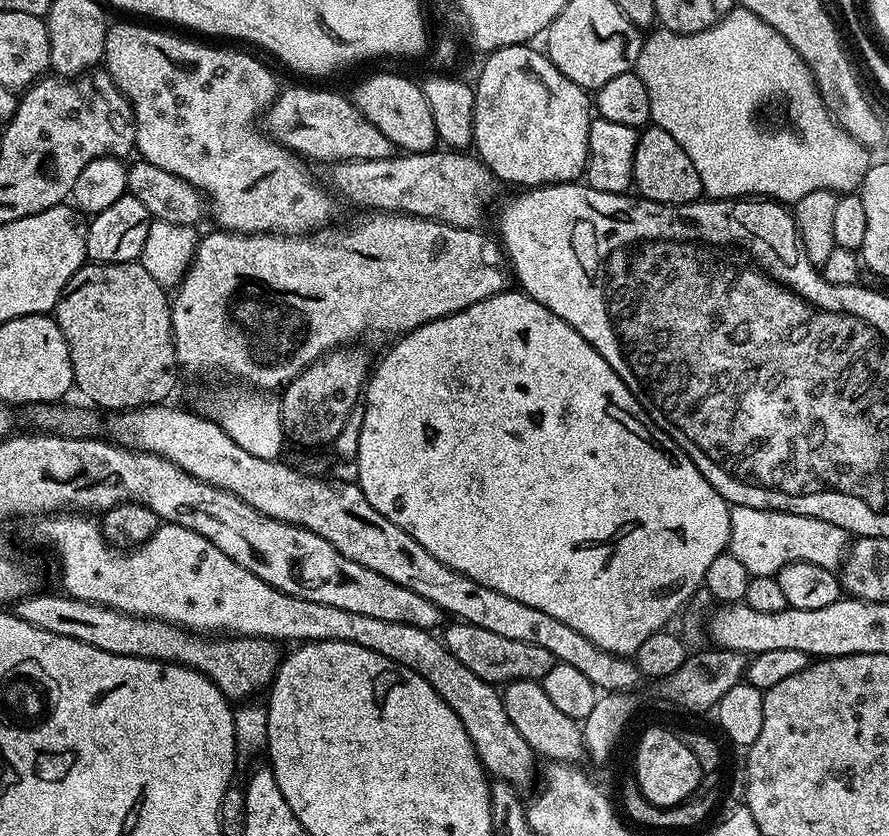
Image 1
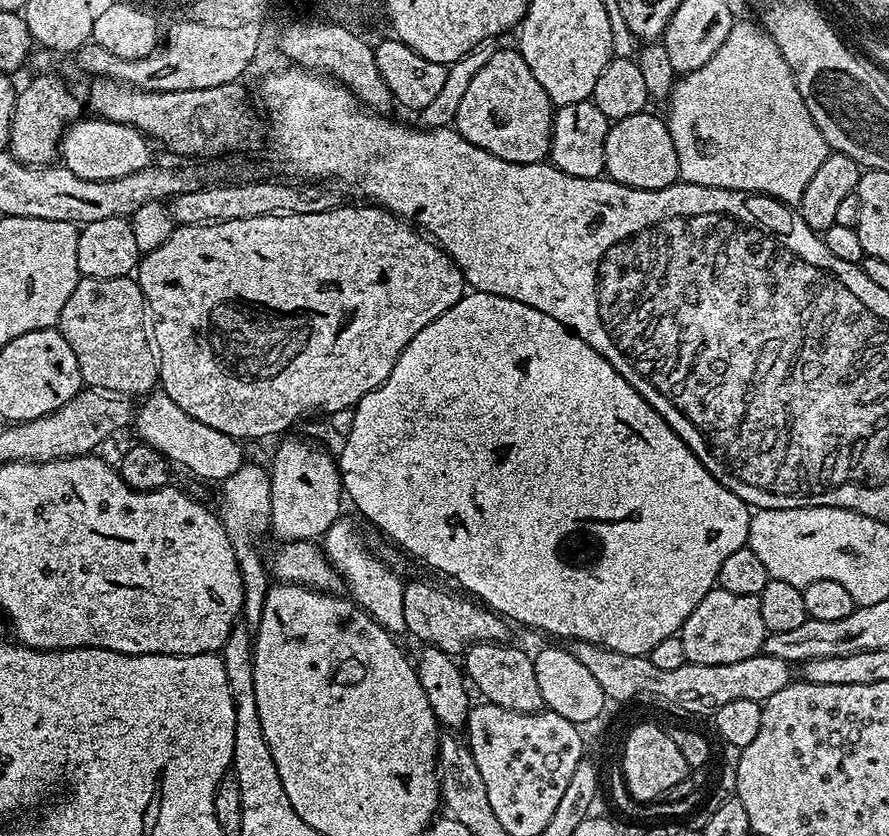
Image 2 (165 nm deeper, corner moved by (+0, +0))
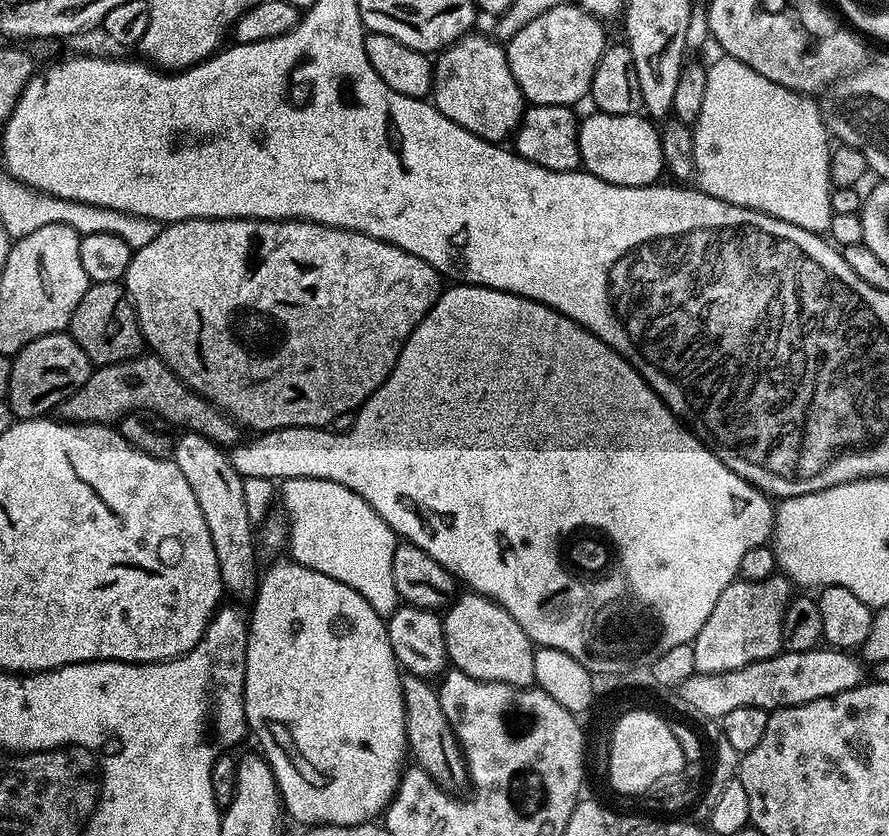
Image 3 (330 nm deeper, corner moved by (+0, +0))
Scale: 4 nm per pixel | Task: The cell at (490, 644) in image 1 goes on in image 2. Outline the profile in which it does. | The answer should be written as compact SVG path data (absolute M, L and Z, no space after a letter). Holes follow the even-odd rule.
M405 583L402 611L406 617L407 635L417 636L421 645L442 650L453 658L467 652L471 644L509 643L509 625L500 613L493 612L463 595L460 596L451 596L440 588L427 588L424 584Z

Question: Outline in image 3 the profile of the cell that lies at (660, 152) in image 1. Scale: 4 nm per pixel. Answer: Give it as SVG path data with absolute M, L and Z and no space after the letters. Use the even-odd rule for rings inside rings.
M599 110L593 113L593 116L588 116L585 120L583 117L576 129L576 149L580 151L583 171L614 186L646 186L657 183L665 166L660 134L657 127L652 126L653 121L644 114L606 114Z

